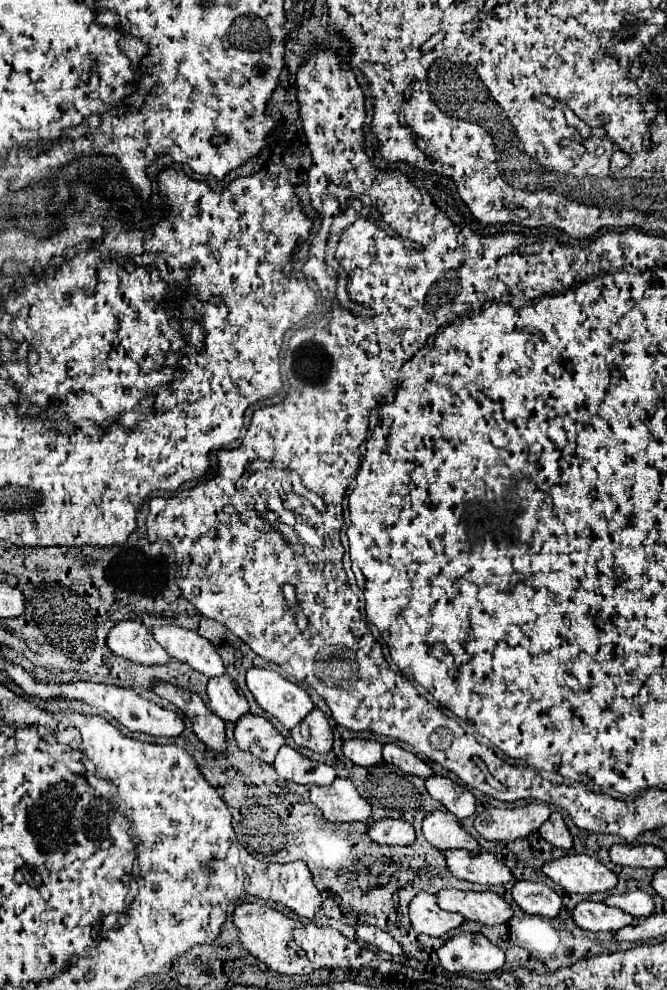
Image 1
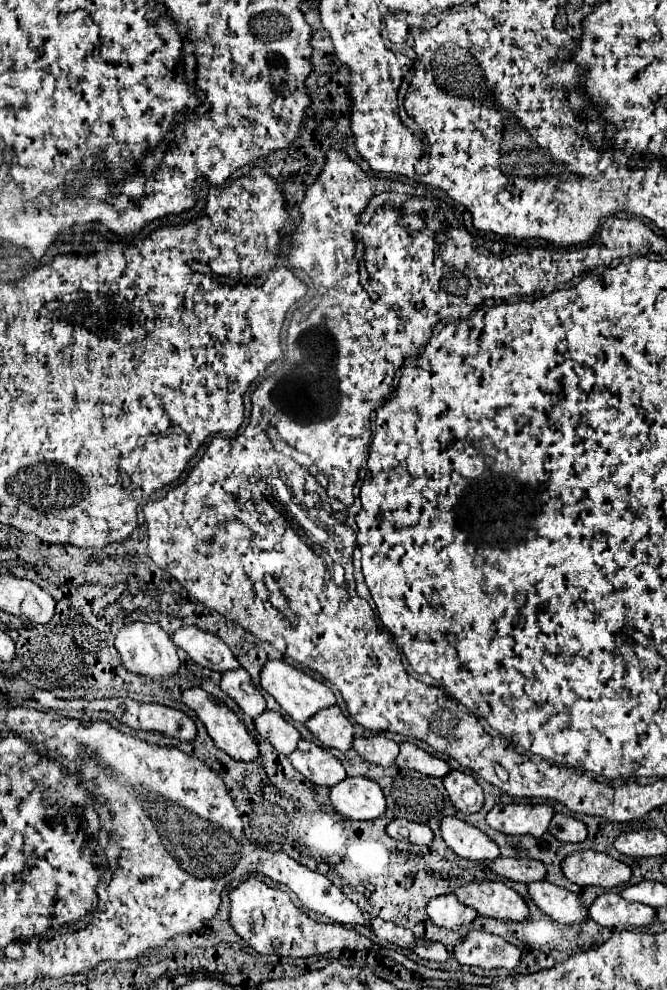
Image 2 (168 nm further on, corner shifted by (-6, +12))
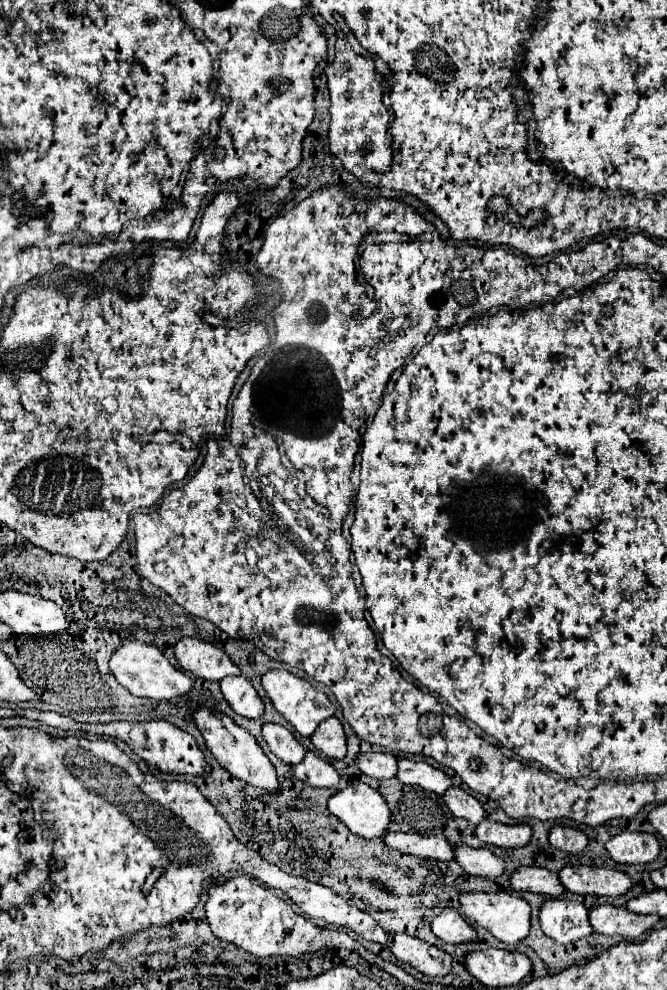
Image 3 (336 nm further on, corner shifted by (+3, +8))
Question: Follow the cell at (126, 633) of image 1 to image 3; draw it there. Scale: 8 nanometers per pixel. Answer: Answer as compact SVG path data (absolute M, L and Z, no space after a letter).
M126 639L110 659L110 669L118 683L122 683L132 695L148 697L154 701L170 701L174 697L186 695L192 689L192 679L178 671L156 645L146 645L136 639Z

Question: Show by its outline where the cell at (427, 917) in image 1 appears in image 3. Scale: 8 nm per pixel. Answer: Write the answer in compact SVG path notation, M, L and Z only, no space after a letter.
M444 909L434 921L432 921L432 931L436 937L440 937L446 943L468 943L476 941L476 929L472 929L466 919L454 911L454 909Z

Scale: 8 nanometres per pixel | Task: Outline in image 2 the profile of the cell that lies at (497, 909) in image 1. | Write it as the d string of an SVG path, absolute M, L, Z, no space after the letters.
M471 881L453 891L453 895L473 907L483 917L503 919L503 921L523 921L529 909L523 897L507 887L503 881Z

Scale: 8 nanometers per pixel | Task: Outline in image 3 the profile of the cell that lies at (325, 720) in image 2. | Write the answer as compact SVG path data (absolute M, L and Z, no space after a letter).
M336 717L322 721L310 739L324 757L328 759L346 757L346 735L344 735L342 723Z

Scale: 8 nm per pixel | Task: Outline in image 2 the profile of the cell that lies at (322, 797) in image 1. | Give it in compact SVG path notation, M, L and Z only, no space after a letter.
M345 777L329 791L331 805L347 819L367 821L385 813L381 787L367 777Z

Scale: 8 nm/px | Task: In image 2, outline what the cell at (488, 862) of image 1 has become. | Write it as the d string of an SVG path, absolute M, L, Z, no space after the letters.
M497 857L497 861L483 861L483 863L489 865L489 869L493 869L493 873L497 873L503 879L529 883L529 881L539 881L545 877L545 865L535 859Z

